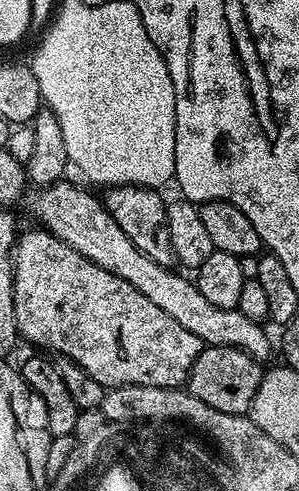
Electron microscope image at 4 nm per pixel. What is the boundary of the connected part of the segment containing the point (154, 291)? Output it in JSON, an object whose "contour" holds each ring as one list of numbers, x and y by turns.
{"contour":[[60,182,58,184,48,184,35,196,31,208,35,211,35,216,40,220,42,227,49,231,65,246,77,250,89,262,101,266,101,270,109,270,117,278,129,282,133,290,141,290,153,306,160,310,165,310,173,322,185,326,189,334,197,334,197,338,204,346,212,348,240,348,242,352,248,352,254,360,266,361,266,356,271,352,271,344,267,341,264,325,249,322,245,314,238,310,221,310,206,301,201,295,201,290,197,290,194,279,178,276,178,271,161,266,153,262,133,242,129,242,129,237,125,235,125,230,113,222,113,218,107,213,103,206,102,199,98,195,90,196,83,188,78,188,75,184]]}

